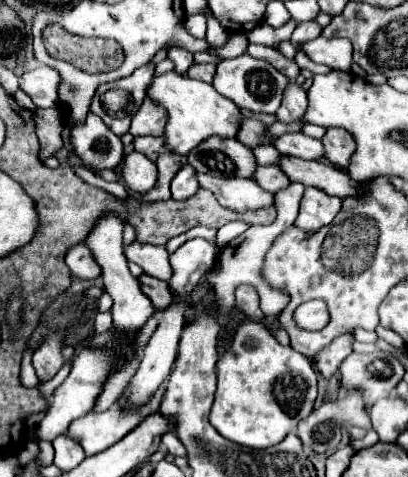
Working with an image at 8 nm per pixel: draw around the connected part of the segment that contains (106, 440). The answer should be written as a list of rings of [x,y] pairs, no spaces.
[[[166,388],[158,390],[158,396],[154,396],[154,400],[146,404],[146,408],[134,412],[134,416],[122,416],[122,398],[120,398],[118,404],[114,404],[114,408],[100,414],[90,412],[90,416],[86,416],[84,420],[76,420],[66,434],[84,448],[86,456],[94,456],[116,444],[122,436],[126,436],[126,432],[138,426],[142,418],[148,416],[148,412],[156,412],[164,390]]]

